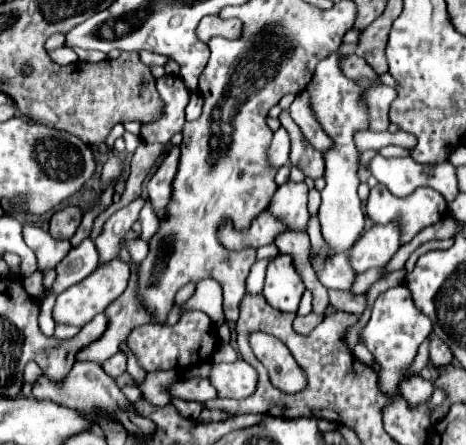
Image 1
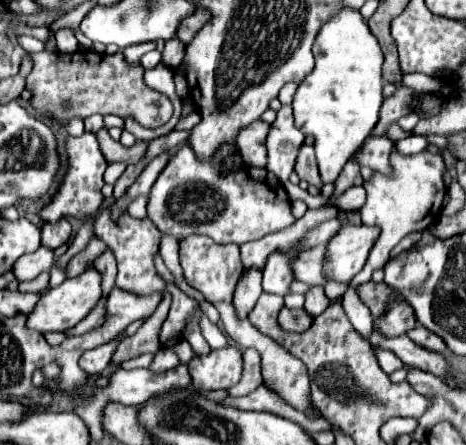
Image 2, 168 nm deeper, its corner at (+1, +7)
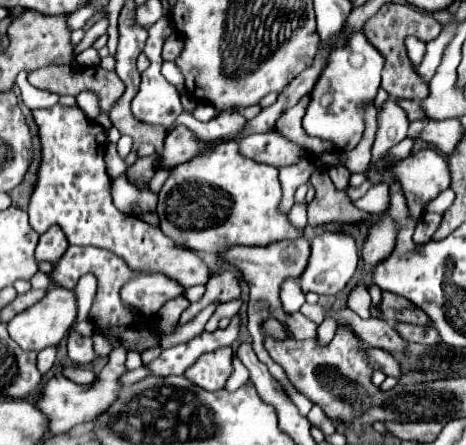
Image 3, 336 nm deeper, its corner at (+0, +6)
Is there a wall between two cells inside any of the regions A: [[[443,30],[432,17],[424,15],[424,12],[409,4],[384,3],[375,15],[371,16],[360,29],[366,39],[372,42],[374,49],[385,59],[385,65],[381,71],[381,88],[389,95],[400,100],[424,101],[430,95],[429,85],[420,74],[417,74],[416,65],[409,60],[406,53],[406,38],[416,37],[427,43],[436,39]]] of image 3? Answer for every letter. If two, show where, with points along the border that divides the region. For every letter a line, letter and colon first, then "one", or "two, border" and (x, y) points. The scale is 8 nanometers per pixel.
A: one

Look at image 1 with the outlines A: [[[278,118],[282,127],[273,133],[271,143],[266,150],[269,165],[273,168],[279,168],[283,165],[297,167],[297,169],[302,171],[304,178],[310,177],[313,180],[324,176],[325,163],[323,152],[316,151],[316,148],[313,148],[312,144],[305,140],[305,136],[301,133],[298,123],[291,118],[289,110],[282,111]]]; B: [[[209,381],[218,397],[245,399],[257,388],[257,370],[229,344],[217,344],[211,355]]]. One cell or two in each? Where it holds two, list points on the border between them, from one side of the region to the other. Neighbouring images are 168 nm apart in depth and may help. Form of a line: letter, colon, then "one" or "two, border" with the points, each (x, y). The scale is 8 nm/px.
A: two, border (282, 125), (289, 137), (288, 160), (290, 165)
B: two, border (238, 356), (234, 361), (212, 363)

